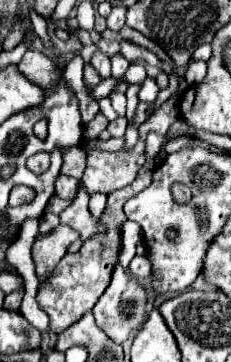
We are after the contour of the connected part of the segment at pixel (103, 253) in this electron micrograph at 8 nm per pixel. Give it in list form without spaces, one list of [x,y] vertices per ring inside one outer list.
[[[149,134],[147,136],[147,146],[145,146],[145,164],[141,166],[135,182],[131,182],[129,186],[115,190],[107,196],[107,206],[105,212],[101,214],[99,222],[105,224],[105,232],[99,232],[95,236],[91,236],[89,240],[83,242],[81,250],[77,254],[65,254],[63,260],[57,264],[53,274],[47,278],[45,284],[39,286],[37,292],[37,302],[41,306],[41,310],[49,316],[49,326],[55,334],[63,332],[65,328],[69,328],[73,322],[77,322],[85,312],[89,312],[95,302],[101,298],[101,292],[105,292],[105,288],[109,286],[109,276],[113,272],[113,268],[119,264],[119,252],[121,252],[121,226],[127,220],[125,212],[123,212],[123,204],[137,196],[143,188],[147,188],[152,182],[153,170],[155,170],[155,156],[159,154],[159,148],[163,144],[163,136],[159,134]]]

